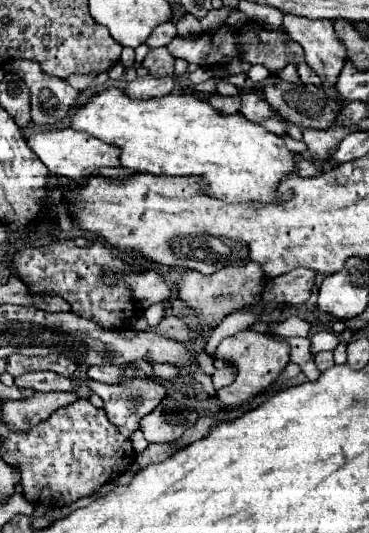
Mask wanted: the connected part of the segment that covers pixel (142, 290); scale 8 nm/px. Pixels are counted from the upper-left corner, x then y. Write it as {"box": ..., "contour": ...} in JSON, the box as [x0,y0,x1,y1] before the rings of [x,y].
{"box":[128,271,172,309],"contour":[[[146,271],[138,275],[130,275],[128,281],[130,281],[128,285],[132,287],[132,295],[140,303],[142,309],[150,307],[152,303],[168,299],[172,293],[172,285],[164,281],[164,275],[160,271]]]}

